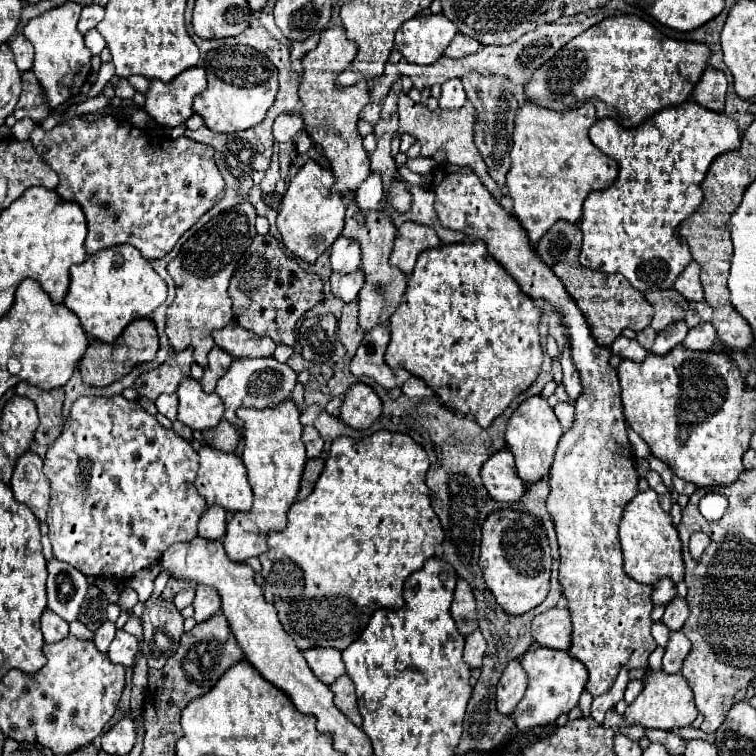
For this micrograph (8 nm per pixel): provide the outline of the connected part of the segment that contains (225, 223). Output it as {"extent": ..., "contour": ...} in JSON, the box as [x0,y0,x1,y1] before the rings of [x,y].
{"extent":[165,201,255,367],"contour":[[[247,201],[219,213],[207,225],[203,225],[199,233],[187,239],[181,245],[179,255],[167,265],[167,271],[175,281],[177,295],[167,309],[165,333],[173,353],[191,347],[193,357],[201,367],[207,365],[207,353],[215,345],[211,333],[233,321],[227,287],[237,261],[255,237],[255,217],[255,207]]]}

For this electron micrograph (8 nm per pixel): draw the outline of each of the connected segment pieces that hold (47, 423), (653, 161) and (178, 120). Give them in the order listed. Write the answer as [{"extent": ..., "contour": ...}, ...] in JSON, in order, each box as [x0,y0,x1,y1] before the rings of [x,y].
[{"extent":[15,383,63,445],"contour":[[[19,383],[15,387],[15,393],[19,397],[27,397],[35,403],[39,413],[39,427],[35,431],[35,441],[41,445],[51,445],[61,435],[61,405],[63,405],[63,389],[43,391],[39,387],[33,387],[29,383]]]},{"extent":[579,101,741,293],"contour":[[[687,101],[683,105],[659,111],[633,129],[625,129],[613,119],[601,119],[589,129],[589,137],[593,145],[597,145],[619,165],[619,177],[611,187],[593,191],[583,205],[583,217],[579,223],[583,231],[581,263],[593,271],[621,273],[641,293],[649,289],[671,289],[677,275],[691,263],[691,251],[689,245],[681,241],[679,223],[699,209],[703,201],[703,191],[699,185],[713,159],[727,151],[739,149],[741,137],[737,123],[725,113],[715,113]]]},{"extent":[145,67,205,127],"contour":[[[201,67],[179,73],[173,81],[151,81],[145,95],[145,111],[165,127],[183,125],[193,115],[193,99],[205,91],[205,71]]]}]

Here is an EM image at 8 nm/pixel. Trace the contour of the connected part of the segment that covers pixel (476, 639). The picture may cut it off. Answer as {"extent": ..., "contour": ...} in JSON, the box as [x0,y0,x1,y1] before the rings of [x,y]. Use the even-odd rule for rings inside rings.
{"extent":[465,631,485,667],"contour":[[[473,631],[467,639],[465,639],[465,663],[469,663],[471,667],[477,667],[481,665],[481,659],[483,659],[483,653],[485,653],[485,639],[481,635],[481,631]]]}

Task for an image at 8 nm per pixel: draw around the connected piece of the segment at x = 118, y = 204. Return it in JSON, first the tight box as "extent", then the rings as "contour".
{"extent":[29,115,223,259],"contour":[[[77,115],[67,123],[53,127],[51,131],[35,127],[29,139],[33,141],[33,147],[43,157],[43,161],[57,171],[61,181],[55,191],[63,199],[81,205],[89,225],[89,235],[85,239],[85,249],[89,255],[113,245],[129,243],[137,247],[145,259],[161,259],[175,247],[179,237],[217,203],[223,193],[223,177],[213,159],[215,151],[209,145],[191,141],[187,137],[156,137],[159,140],[155,143],[141,129],[131,129],[129,125],[123,127],[111,115],[97,119]]]}

